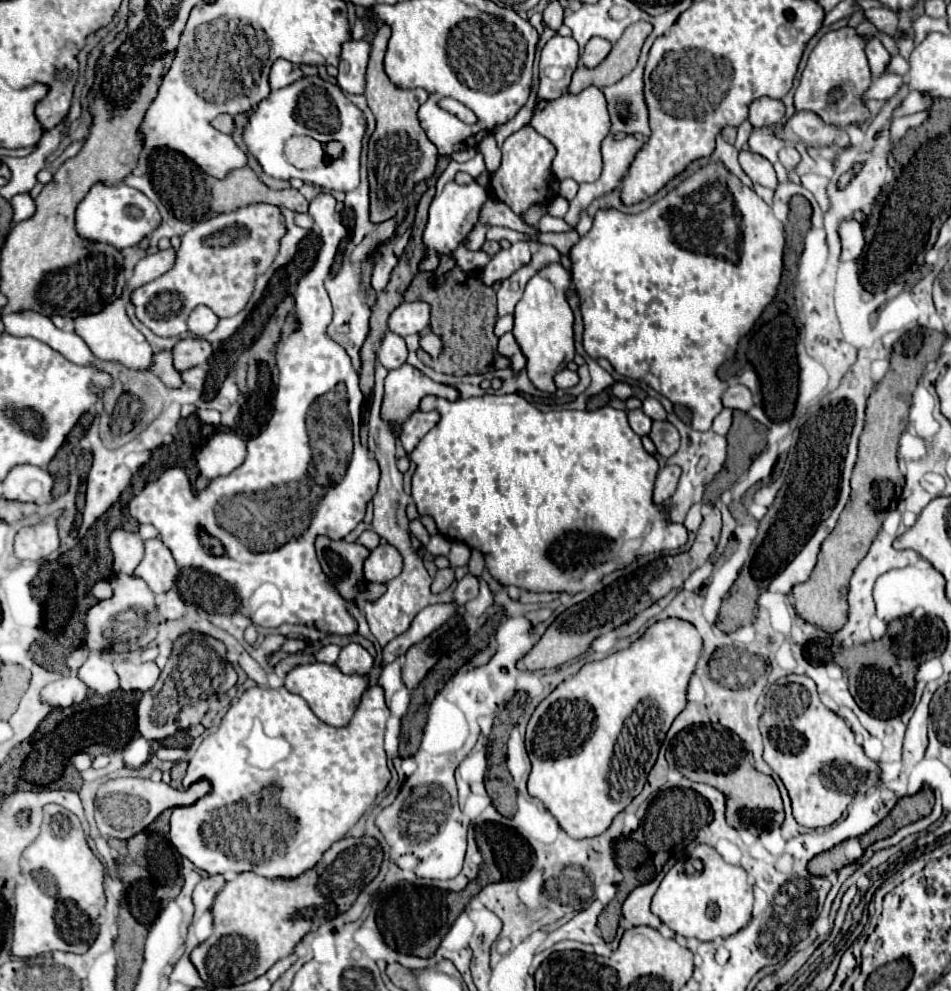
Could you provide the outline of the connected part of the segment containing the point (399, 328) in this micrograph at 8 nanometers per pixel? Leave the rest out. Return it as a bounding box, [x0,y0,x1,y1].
[388,303,428,337]

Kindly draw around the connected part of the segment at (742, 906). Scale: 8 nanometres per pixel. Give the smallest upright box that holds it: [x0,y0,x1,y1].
[652,845,754,941]

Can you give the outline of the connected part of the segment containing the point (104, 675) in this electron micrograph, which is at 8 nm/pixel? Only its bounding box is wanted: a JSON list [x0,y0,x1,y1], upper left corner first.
[78,655,118,695]

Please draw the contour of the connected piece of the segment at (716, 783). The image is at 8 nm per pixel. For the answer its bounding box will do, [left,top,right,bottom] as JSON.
[666,725,784,833]

